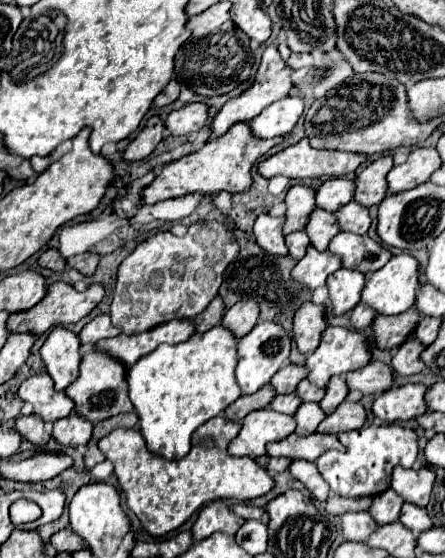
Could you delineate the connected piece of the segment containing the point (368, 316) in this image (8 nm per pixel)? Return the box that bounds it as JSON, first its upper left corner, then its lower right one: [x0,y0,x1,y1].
[351,302,375,330]

